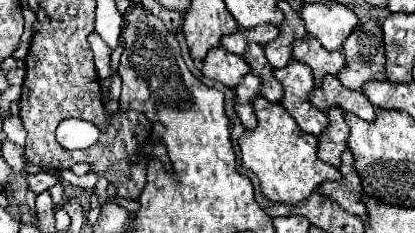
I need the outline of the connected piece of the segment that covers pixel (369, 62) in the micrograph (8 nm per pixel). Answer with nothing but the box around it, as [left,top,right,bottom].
[336,19,386,89]

